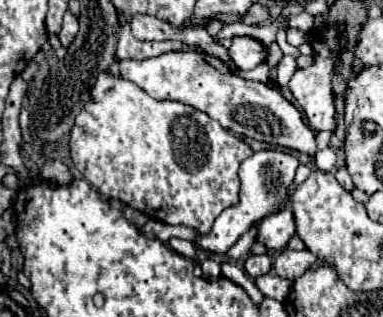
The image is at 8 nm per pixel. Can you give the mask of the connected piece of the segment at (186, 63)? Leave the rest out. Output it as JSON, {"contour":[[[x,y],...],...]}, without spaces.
{"contour":[[[166,52],[146,60],[120,60],[120,74],[156,100],[178,100],[206,112],[230,132],[298,150],[308,156],[316,154],[314,132],[304,122],[298,108],[294,108],[276,88],[240,78],[216,56],[206,52]]]}

